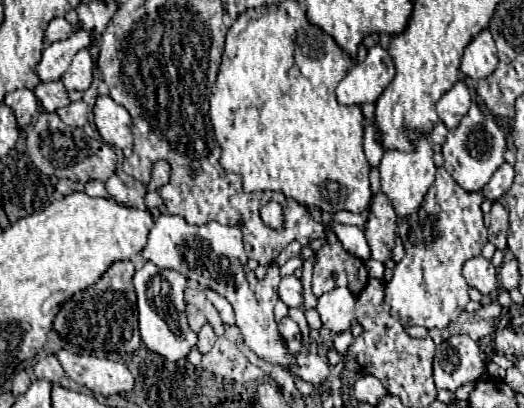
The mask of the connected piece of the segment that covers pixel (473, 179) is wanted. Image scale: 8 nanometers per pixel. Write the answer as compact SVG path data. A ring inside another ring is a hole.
M474 103L466 117L462 117L460 125L448 133L444 143L444 167L454 177L454 181L466 191L480 191L494 171L504 163L504 149L506 139L504 133L498 129L492 115L484 113L478 103Z

